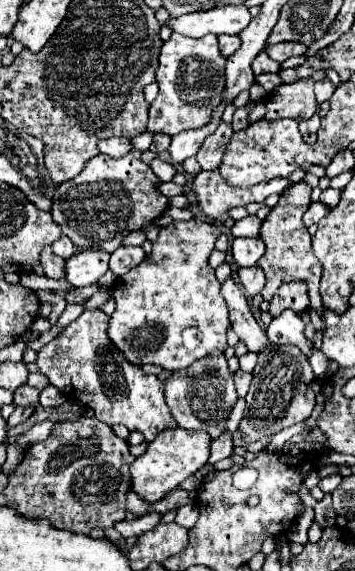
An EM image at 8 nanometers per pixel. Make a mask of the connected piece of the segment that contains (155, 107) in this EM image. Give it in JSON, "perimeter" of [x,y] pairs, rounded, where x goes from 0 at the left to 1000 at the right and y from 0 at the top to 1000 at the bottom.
{"perimeter":[[[485,60],[451,88],[439,144],[451,161],[423,186],[423,231],[490,238],[496,231],[580,217],[597,189],[620,179],[620,161],[631,161],[631,98],[620,98],[608,63],[586,60],[569,67],[530,67]]]}

